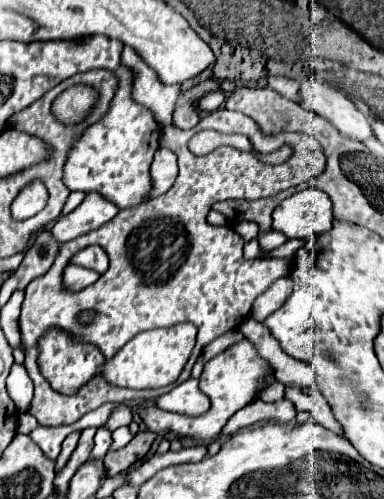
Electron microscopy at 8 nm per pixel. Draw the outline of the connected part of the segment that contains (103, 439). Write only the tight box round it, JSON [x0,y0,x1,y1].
[91,428,113,458]

